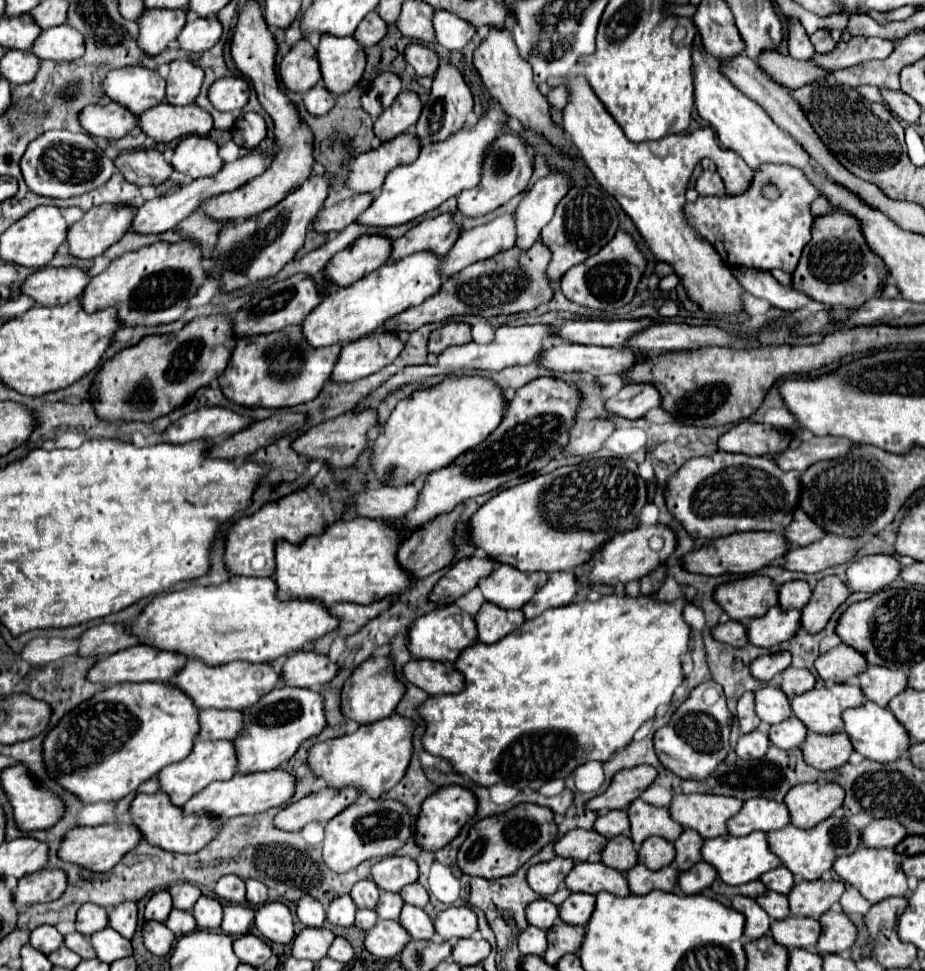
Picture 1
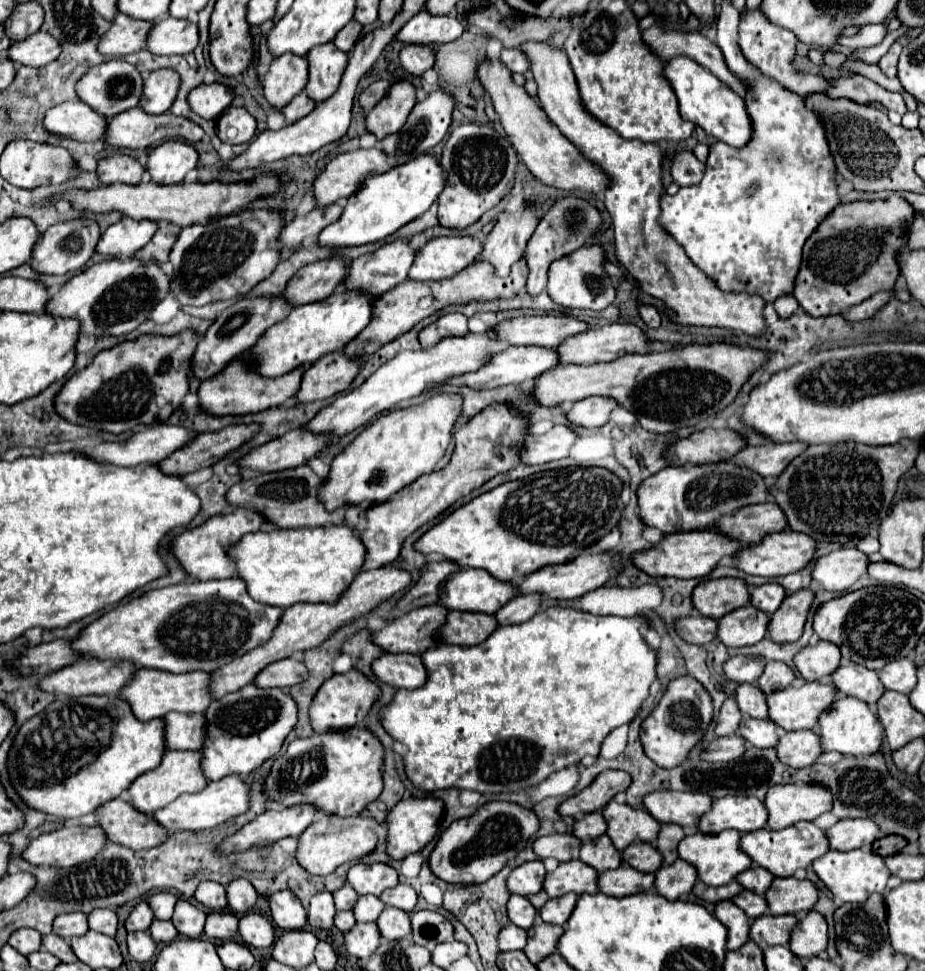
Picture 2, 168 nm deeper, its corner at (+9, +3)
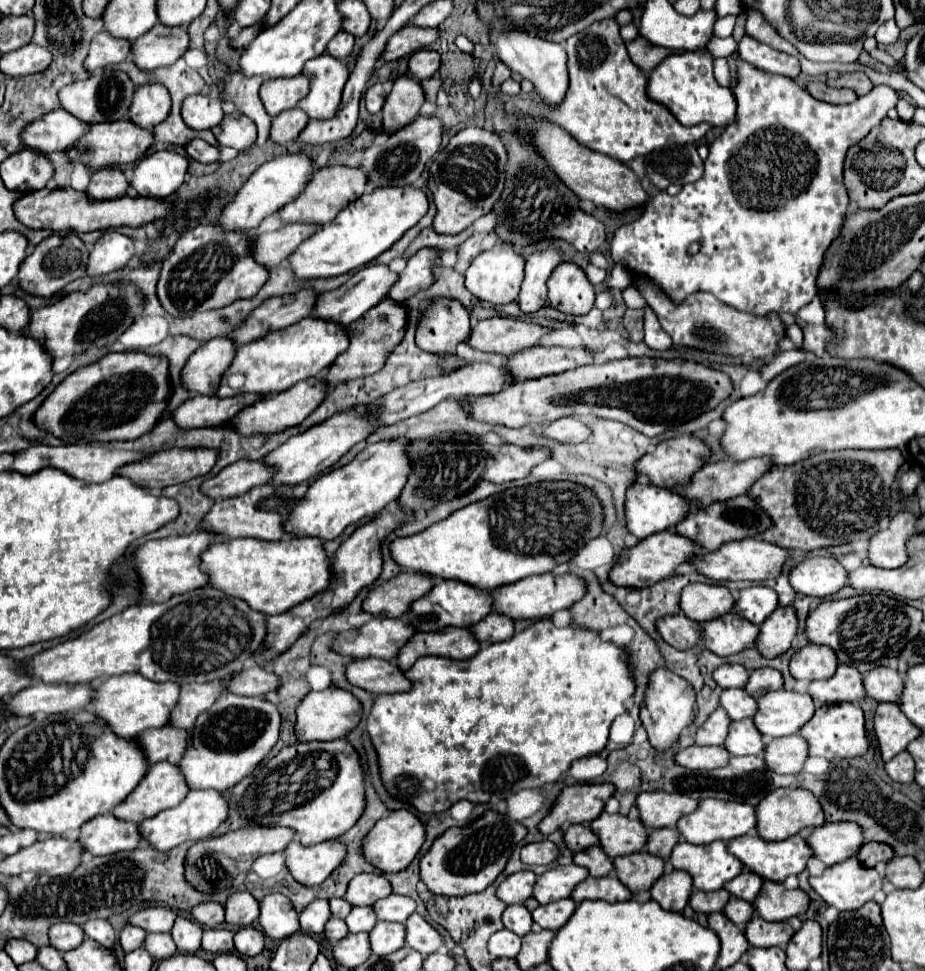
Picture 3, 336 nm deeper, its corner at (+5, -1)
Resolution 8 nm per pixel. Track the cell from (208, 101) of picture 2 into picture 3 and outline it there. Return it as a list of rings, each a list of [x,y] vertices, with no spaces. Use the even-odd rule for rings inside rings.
[[[191,95],[185,99],[181,117],[191,129],[213,129],[223,119],[219,95]]]

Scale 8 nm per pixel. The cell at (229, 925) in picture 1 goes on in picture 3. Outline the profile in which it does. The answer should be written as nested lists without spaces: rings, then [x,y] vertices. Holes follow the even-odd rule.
[[[215,927],[215,929],[205,929],[203,931],[203,943],[201,947],[211,953],[231,953],[233,951],[233,931]]]

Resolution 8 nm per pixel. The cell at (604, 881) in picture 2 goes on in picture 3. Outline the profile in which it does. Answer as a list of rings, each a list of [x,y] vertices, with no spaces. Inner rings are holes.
[[[611,875],[601,877],[601,879],[587,877],[571,893],[571,899],[575,899],[577,903],[583,899],[603,899],[603,901],[615,903],[615,901],[629,901],[631,897],[633,893],[625,889],[625,885],[617,877],[611,877]]]

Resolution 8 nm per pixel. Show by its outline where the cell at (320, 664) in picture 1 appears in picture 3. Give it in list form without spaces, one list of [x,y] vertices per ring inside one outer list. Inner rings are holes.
[[[255,663],[247,665],[239,675],[235,675],[229,683],[229,691],[237,695],[259,695],[265,697],[269,691],[275,691],[281,687],[281,677],[273,671],[267,671],[265,667],[259,667]]]

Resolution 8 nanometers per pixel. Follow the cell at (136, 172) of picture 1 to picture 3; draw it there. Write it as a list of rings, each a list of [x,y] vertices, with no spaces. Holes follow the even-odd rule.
[[[117,167],[99,169],[93,173],[91,183],[87,187],[87,195],[93,199],[115,199],[125,195],[129,189],[129,181],[125,179],[123,171]]]

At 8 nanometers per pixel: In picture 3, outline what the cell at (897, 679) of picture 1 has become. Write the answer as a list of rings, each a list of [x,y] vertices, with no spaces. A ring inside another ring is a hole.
[[[839,665],[837,673],[827,681],[813,681],[809,685],[809,695],[817,703],[839,703],[839,701],[859,701],[865,697],[865,687],[861,683],[861,673],[855,667]]]

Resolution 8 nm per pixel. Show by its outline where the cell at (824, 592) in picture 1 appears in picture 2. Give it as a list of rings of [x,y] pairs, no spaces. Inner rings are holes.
[[[801,589],[785,597],[781,607],[771,615],[767,635],[775,643],[797,641],[803,633],[803,625],[813,601],[813,591]]]

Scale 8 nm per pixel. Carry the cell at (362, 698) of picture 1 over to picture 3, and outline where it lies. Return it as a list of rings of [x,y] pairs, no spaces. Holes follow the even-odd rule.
[[[329,687],[323,691],[311,691],[297,707],[297,725],[295,733],[299,741],[333,741],[343,739],[353,731],[353,727],[359,725],[363,715],[361,701],[347,689],[341,687]]]

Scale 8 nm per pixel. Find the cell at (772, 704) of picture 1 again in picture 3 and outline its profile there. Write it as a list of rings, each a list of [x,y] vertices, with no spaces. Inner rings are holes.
[[[725,689],[721,695],[721,705],[733,721],[753,717],[757,713],[757,701],[745,689]]]

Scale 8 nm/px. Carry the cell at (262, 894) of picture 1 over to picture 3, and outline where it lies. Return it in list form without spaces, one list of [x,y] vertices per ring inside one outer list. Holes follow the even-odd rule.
[[[237,891],[229,895],[225,903],[225,921],[229,925],[247,927],[259,917],[259,903],[249,891]]]

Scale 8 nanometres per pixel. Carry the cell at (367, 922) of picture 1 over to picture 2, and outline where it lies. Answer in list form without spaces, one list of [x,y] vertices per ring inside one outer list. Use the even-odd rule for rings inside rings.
[[[339,911],[339,913],[335,915],[335,919],[333,919],[333,925],[335,925],[339,931],[347,933],[347,931],[349,931],[349,929],[355,925],[353,911]]]

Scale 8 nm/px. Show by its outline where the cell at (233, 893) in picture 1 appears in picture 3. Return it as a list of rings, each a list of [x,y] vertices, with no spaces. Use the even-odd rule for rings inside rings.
[[[215,901],[199,903],[191,909],[191,913],[193,913],[193,919],[205,927],[217,927],[225,921],[225,907]]]

